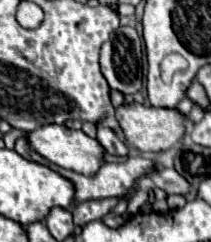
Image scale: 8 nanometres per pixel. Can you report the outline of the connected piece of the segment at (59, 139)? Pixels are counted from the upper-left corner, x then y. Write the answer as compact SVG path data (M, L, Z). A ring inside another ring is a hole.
M50 123L26 133L24 139L36 153L58 167L94 175L102 165L102 145L82 131Z

